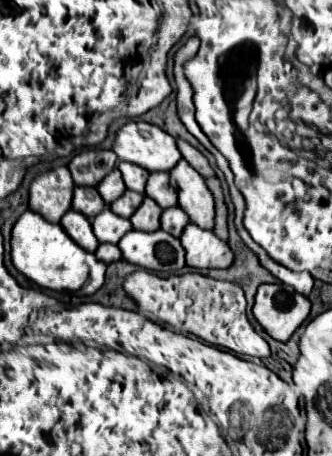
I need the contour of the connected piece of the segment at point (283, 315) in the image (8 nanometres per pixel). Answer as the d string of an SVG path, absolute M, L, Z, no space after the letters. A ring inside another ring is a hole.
M282 283L260 285L252 313L268 335L278 341L288 341L308 317L310 301Z

